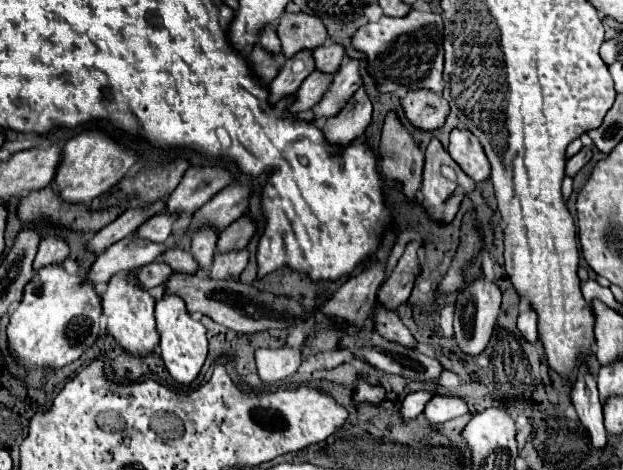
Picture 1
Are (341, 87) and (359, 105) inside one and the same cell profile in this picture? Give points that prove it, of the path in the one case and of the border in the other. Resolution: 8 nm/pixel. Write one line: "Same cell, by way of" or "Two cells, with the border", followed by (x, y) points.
Two cells, with the border (323, 121), (339, 114), (340, 110), (348, 103), (348, 100), (352, 99), (352, 96), (363, 86)

